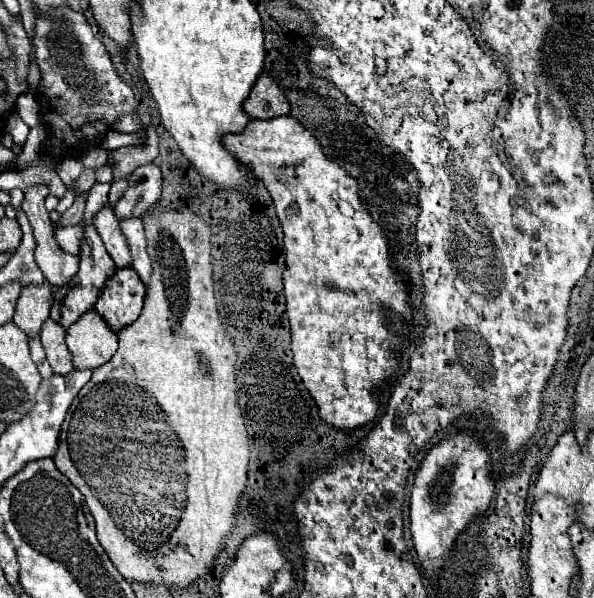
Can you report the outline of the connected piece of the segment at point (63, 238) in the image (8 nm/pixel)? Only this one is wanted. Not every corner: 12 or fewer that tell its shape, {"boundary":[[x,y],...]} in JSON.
{"boundary":[[84,222],[56,230],[64,252],[80,256]]}

